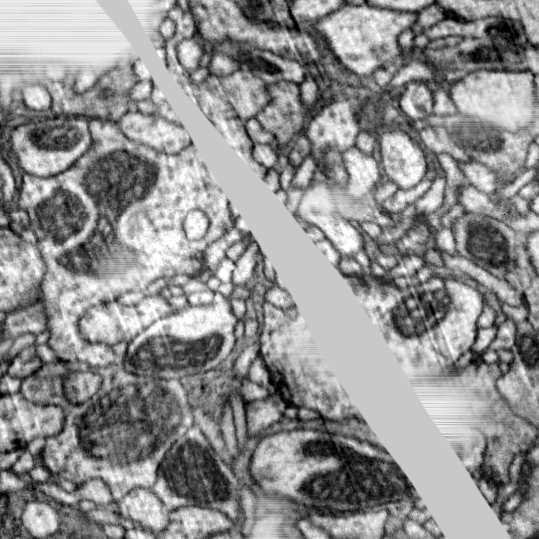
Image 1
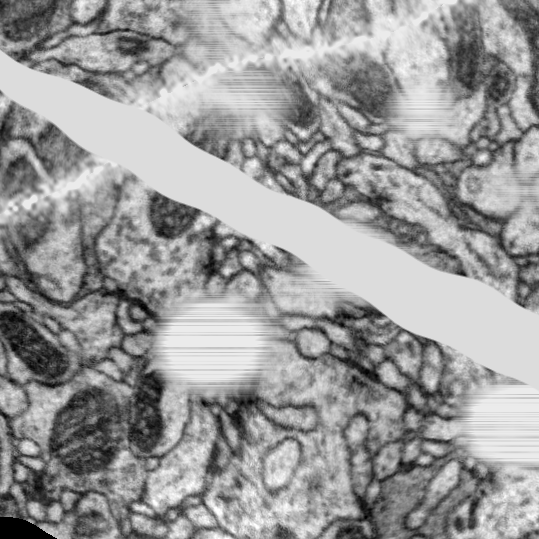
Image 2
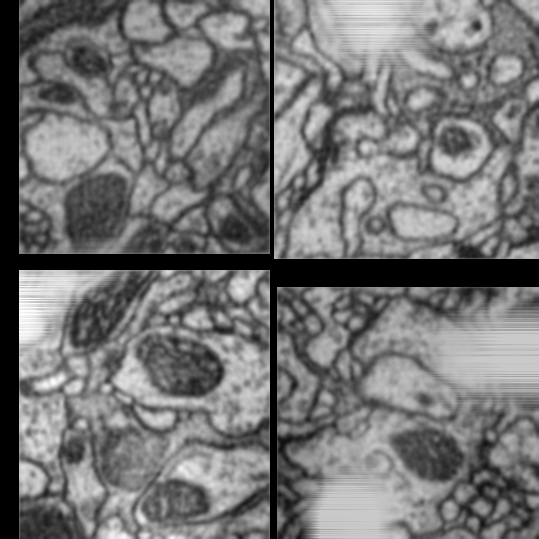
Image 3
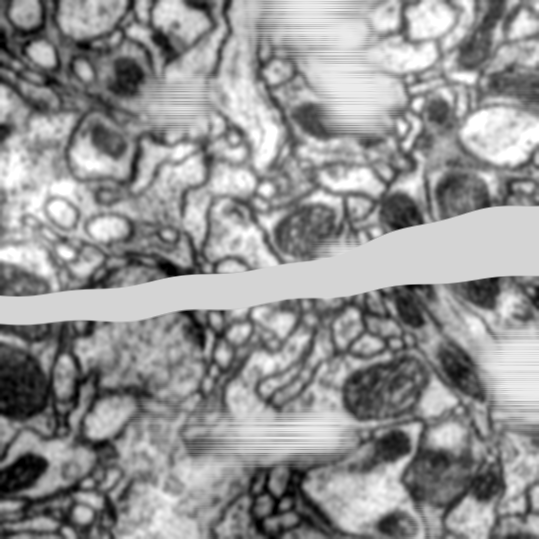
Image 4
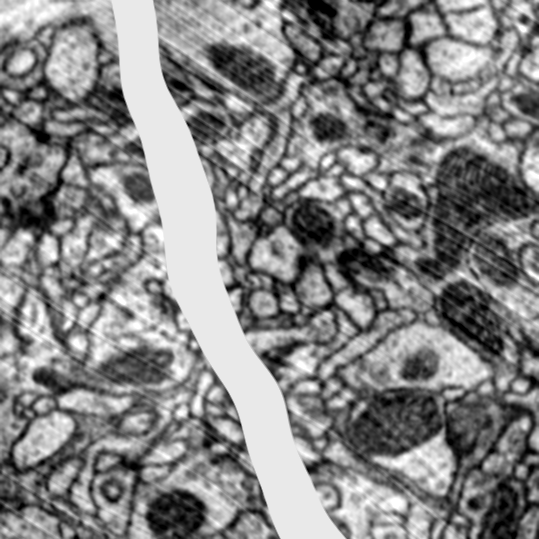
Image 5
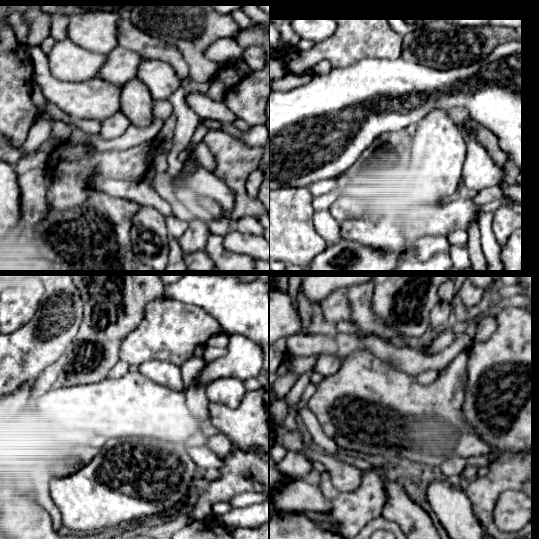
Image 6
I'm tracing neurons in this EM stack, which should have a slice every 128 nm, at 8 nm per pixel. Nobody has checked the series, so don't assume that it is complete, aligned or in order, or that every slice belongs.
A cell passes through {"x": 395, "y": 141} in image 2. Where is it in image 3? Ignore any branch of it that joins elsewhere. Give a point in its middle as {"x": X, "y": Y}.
{"x": 231, "y": 86}

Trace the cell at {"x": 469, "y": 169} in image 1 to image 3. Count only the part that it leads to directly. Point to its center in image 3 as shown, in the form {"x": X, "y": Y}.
{"x": 149, "y": 185}

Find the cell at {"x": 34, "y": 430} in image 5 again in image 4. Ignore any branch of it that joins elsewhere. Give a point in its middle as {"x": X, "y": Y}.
{"x": 107, "y": 418}

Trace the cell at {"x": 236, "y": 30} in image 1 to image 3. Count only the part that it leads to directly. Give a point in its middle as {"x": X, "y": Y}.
{"x": 220, "y": 143}

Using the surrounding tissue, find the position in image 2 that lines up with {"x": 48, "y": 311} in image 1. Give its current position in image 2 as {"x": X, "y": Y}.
{"x": 192, "y": 533}

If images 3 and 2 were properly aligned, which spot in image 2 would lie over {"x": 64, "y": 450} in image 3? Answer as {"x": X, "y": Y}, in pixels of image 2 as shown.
{"x": 112, "y": 35}

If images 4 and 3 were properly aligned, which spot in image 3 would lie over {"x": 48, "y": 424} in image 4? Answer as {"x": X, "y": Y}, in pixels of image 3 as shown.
{"x": 500, "y": 421}

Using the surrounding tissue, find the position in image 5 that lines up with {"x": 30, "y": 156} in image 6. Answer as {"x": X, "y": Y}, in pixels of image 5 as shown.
{"x": 528, "y": 119}

